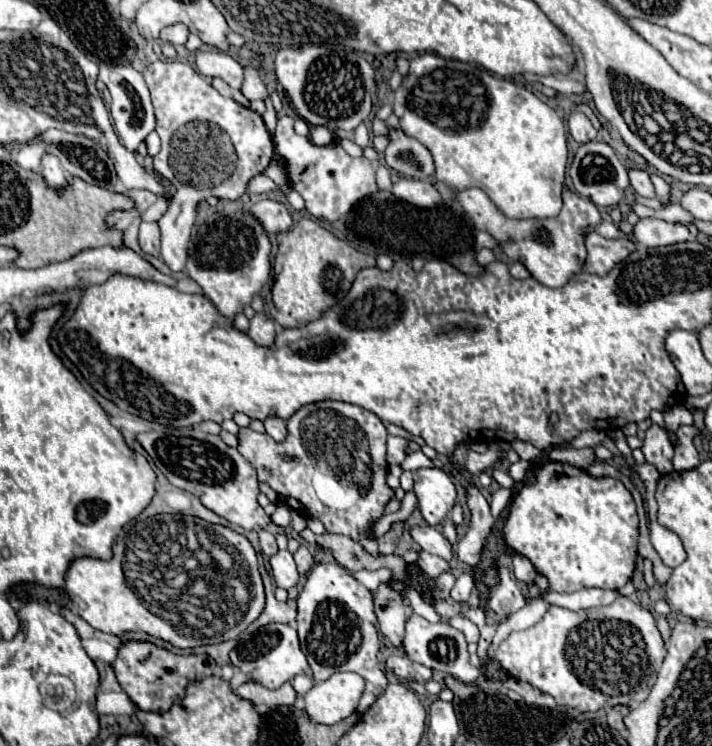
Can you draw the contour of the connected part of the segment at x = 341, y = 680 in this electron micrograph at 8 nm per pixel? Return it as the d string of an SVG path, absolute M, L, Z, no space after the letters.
M337 672L305 694L305 710L315 722L337 724L357 708L363 690L365 680L359 674Z

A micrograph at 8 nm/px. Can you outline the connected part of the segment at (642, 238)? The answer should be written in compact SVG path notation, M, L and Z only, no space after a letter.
M639 218L633 226L633 238L643 246L667 246L675 242L685 242L691 238L685 224L665 222L659 218Z

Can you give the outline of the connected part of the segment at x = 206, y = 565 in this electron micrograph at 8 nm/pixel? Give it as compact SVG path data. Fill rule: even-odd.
M157 514L135 522L123 530L113 546L111 560L75 558L65 574L65 590L77 614L101 632L121 636L123 632L141 630L163 638L177 648L195 648L217 644L239 636L265 606L263 582L257 570L257 556L249 540L227 526L209 524L195 516ZM187 580L193 584L187 588Z

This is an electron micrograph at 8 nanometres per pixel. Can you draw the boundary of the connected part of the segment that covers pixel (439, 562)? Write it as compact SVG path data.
M419 550L419 558L415 562L415 566L419 568L421 574L425 574L427 578L437 578L443 570L449 570L449 564L443 562L443 558L439 556L433 556L433 554L427 554L425 550Z

